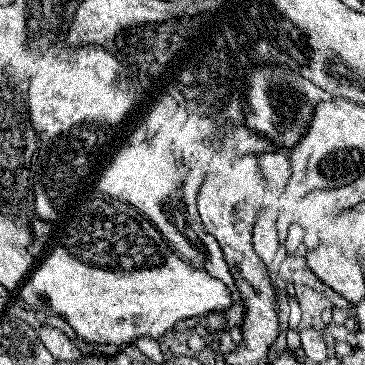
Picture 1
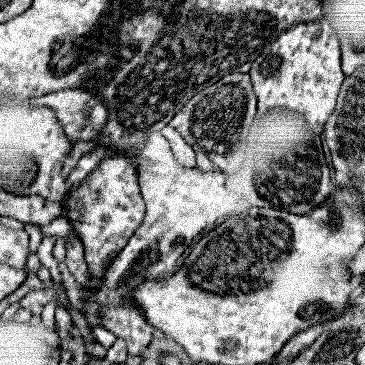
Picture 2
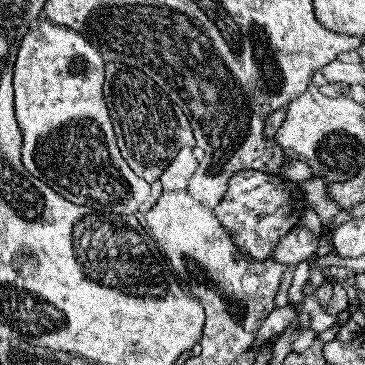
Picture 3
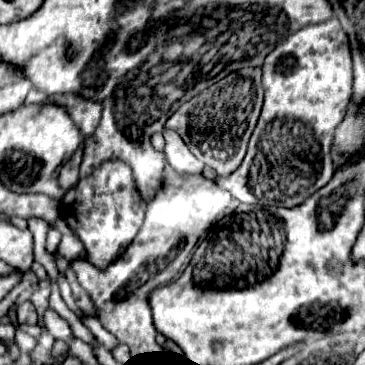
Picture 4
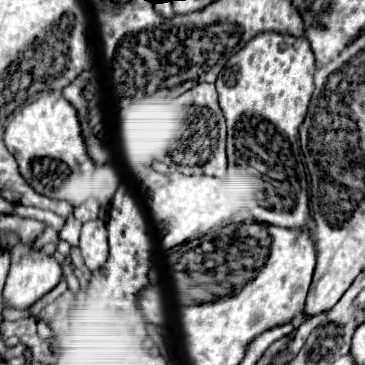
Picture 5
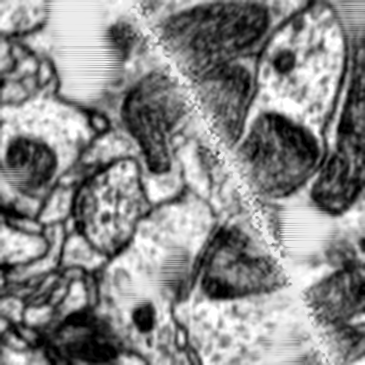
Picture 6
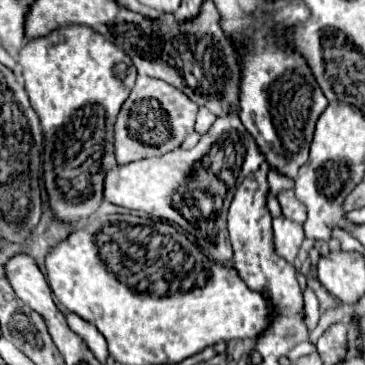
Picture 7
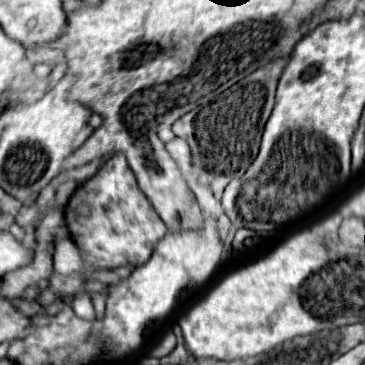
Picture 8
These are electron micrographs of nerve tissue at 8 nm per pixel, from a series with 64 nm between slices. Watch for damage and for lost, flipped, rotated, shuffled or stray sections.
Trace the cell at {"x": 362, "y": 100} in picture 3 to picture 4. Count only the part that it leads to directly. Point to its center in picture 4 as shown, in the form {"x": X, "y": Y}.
{"x": 8, "y": 98}

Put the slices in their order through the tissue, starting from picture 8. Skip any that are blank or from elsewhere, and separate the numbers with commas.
8, 6, 3, 4, 2, 1, 5, 7

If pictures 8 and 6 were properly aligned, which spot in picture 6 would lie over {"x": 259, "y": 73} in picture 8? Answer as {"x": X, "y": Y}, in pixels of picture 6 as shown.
{"x": 240, "y": 58}

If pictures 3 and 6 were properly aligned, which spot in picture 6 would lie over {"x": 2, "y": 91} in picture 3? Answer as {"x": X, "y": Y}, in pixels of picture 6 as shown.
{"x": 347, "y": 82}

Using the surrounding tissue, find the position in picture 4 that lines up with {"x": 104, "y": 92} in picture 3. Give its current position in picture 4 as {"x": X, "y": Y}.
{"x": 264, "y": 96}

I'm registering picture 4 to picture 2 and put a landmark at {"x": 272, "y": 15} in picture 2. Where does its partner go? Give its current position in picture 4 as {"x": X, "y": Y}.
{"x": 281, "y": 11}

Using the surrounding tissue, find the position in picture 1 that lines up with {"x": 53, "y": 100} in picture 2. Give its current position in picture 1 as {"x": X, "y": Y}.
{"x": 309, "y": 92}

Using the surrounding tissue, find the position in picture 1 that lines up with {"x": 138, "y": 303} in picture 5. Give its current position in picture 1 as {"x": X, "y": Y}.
{"x": 237, "y": 295}

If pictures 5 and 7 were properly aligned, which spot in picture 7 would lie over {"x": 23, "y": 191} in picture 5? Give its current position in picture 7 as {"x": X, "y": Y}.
{"x": 357, "y": 192}

